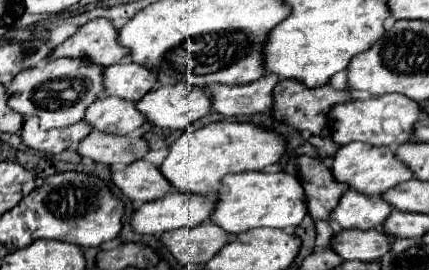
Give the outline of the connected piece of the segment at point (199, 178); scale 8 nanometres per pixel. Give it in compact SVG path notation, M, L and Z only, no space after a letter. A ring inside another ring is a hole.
M219 121L195 131L185 131L175 143L171 143L165 161L159 171L171 183L173 189L187 195L215 197L221 187L221 177L227 173L261 171L281 159L285 151L285 139L269 129L255 127L251 123Z

